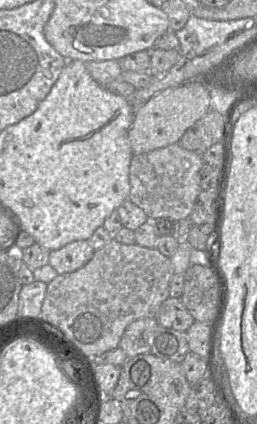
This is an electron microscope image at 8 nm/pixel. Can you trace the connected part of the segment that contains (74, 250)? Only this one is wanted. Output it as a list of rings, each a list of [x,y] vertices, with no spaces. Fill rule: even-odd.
[[[89,240],[73,241],[50,251],[48,264],[58,274],[70,273],[83,267],[92,258],[94,251]]]

